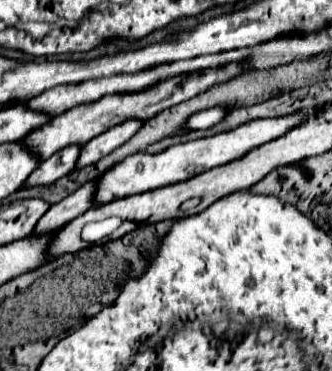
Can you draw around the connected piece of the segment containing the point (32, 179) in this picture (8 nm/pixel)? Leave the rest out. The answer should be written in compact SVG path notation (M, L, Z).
M67 146L67 148L59 150L59 154L53 154L51 158L43 160L43 162L39 164L39 168L27 178L25 186L51 184L51 182L59 180L61 176L67 176L69 172L73 172L81 148L83 148L83 146L71 146L71 148Z

